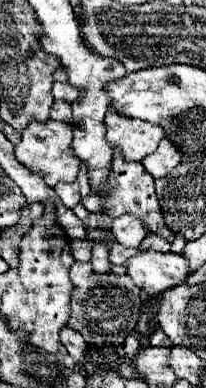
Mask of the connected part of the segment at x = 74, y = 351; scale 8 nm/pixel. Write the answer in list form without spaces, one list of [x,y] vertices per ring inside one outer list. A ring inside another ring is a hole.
[[[64,326],[64,328],[60,330],[60,342],[66,346],[68,354],[70,354],[78,364],[82,364],[82,362],[86,360],[88,344],[84,342],[84,338],[82,338],[80,332],[76,332],[76,330]]]

